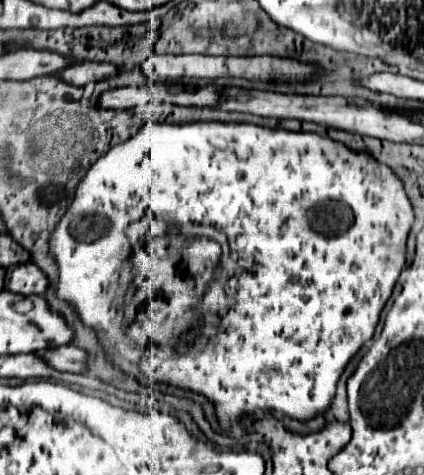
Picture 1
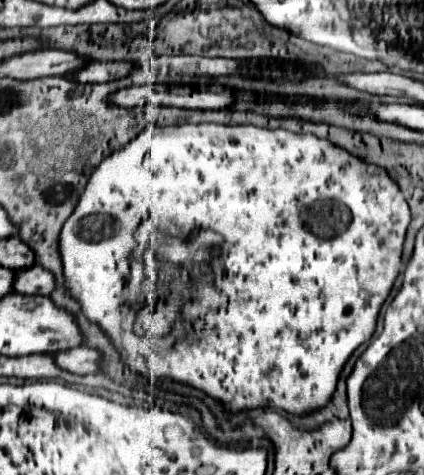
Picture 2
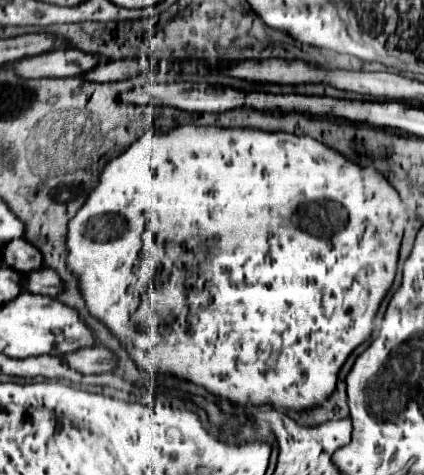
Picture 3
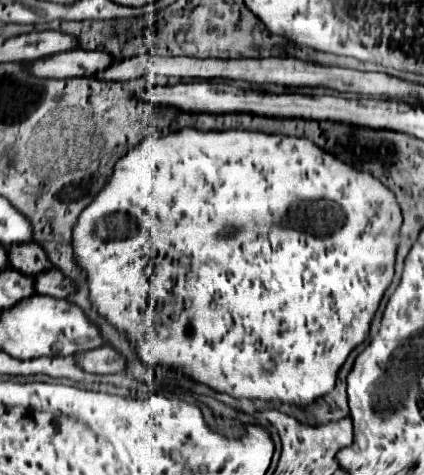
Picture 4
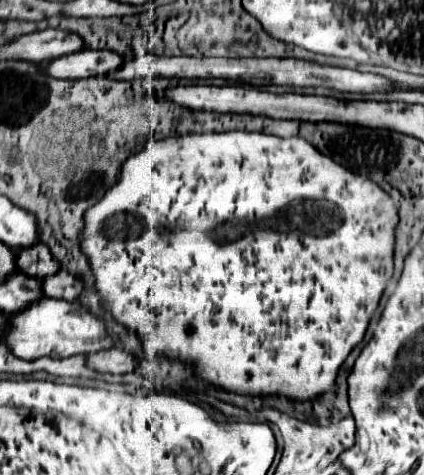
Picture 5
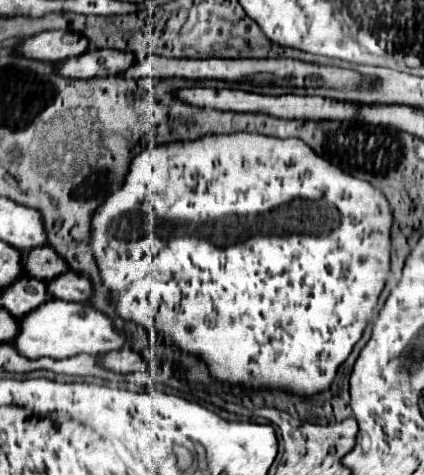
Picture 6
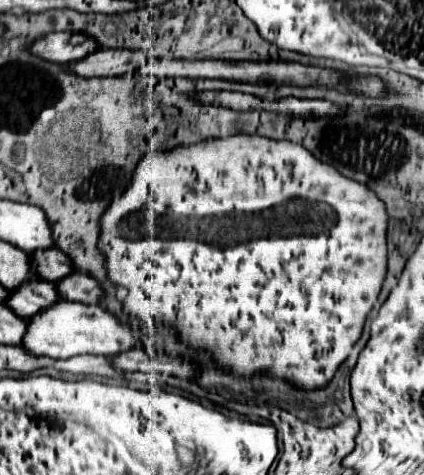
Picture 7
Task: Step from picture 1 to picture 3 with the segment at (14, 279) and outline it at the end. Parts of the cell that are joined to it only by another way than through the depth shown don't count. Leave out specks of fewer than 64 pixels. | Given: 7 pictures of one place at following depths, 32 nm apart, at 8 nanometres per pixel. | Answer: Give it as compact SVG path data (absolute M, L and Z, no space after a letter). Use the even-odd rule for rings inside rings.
M40 268L36 272L30 272L24 276L24 280L26 280L26 290L32 294L46 294L56 298L64 290L60 276L52 268Z

